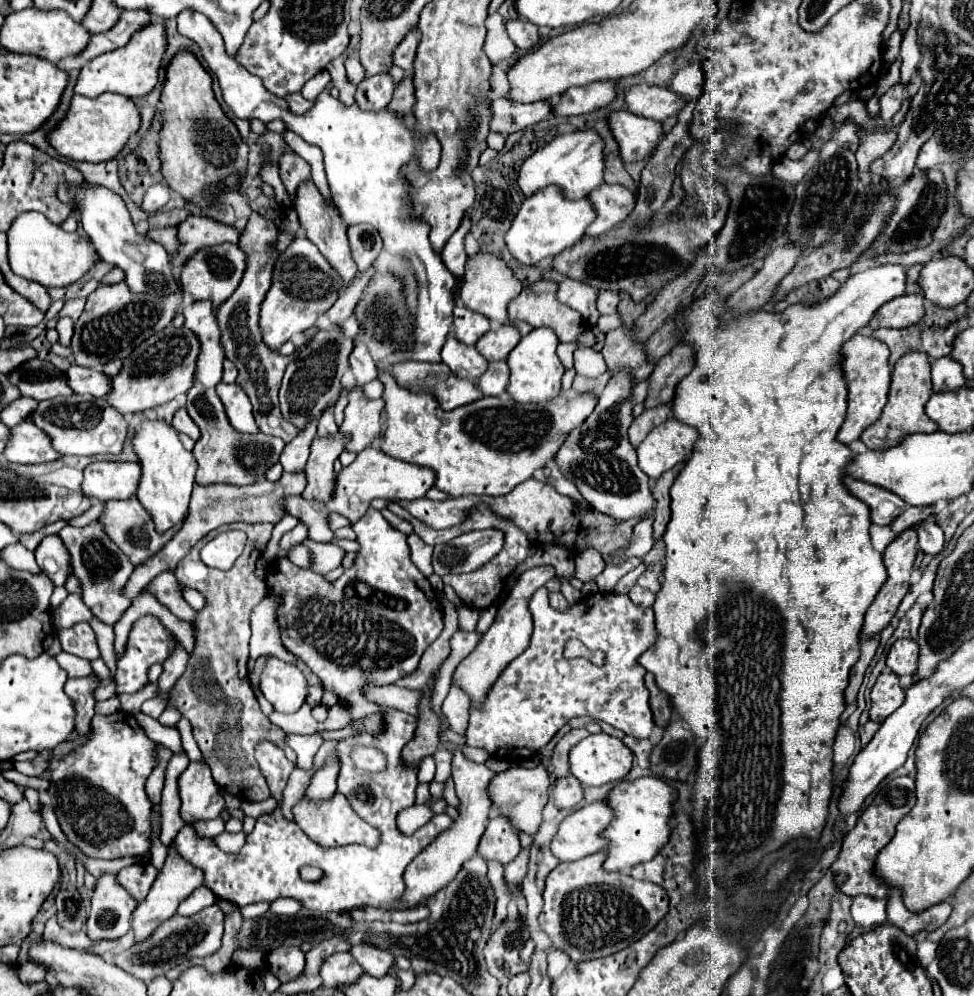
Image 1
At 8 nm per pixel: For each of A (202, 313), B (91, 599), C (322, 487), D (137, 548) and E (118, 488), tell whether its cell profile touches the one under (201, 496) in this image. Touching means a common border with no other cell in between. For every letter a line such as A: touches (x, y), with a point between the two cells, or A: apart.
A: touches (229, 483)
B: touches (124, 584)
C: touches (306, 481)
D: touches (157, 551)
E: apart

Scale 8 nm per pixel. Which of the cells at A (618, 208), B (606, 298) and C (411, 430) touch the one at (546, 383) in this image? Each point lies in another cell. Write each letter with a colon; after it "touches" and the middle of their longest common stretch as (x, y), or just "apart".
A: apart
B: apart
C: touches (531, 402)

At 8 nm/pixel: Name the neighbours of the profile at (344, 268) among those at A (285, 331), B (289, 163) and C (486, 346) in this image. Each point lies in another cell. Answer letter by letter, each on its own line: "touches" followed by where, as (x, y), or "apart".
A: touches (325, 258)
B: touches (296, 191)
C: apart

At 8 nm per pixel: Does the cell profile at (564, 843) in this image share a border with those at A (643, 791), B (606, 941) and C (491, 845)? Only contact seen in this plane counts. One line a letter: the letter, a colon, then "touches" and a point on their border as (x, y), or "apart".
A: touches (607, 825)
B: touches (583, 857)
C: apart

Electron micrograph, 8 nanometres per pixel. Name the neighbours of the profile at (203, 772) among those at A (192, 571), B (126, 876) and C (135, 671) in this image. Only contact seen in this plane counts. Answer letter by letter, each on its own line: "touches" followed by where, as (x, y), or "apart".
A: touches (212, 776)
B: apart
C: apart

